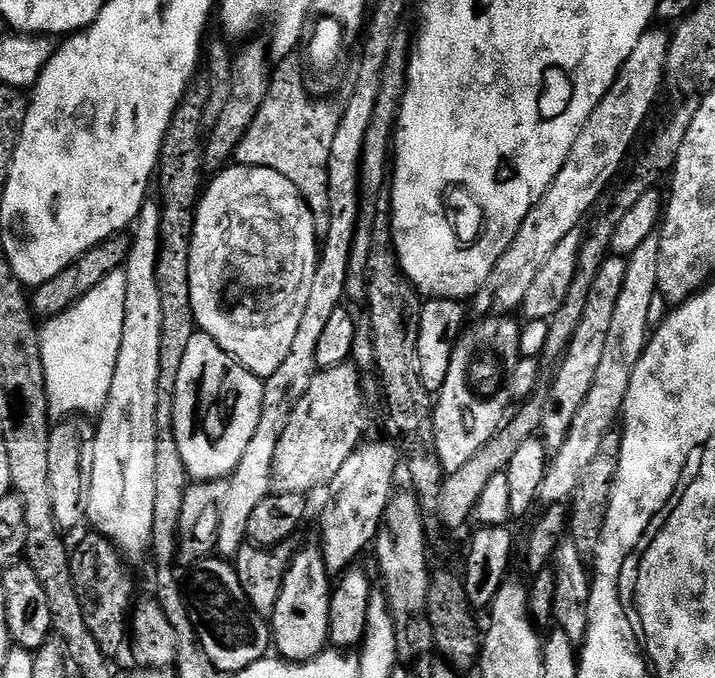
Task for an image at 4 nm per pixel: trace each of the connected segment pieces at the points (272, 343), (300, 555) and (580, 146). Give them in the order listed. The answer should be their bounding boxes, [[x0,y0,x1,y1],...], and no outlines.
[[190,164,318,378],[270,547,333,662],[474,26,670,317]]

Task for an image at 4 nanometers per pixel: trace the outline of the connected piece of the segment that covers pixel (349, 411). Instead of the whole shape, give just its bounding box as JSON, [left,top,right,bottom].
[272,362,368,494]

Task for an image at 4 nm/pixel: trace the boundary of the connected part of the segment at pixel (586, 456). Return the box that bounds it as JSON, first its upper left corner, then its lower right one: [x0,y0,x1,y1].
[538,238,660,505]

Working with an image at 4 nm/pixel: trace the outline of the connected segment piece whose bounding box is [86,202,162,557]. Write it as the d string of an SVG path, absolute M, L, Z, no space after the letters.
M146 202L140 207L126 267L126 322L122 326L122 350L118 350L118 366L114 366L114 382L110 382L110 394L106 406L98 414L95 423L94 474L90 478L87 523L95 531L111 541L125 557L140 556L149 551L154 526L154 442L155 406L158 394L159 352L162 346L162 302L158 294L156 263L160 249L160 205Z

